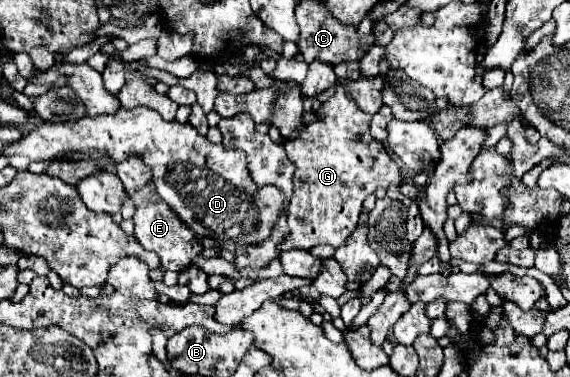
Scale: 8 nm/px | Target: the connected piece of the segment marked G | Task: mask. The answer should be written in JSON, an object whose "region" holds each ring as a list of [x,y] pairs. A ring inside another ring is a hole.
{"region":[[[336,83],[336,93],[320,105],[316,111],[316,121],[302,127],[302,131],[284,143],[284,149],[288,153],[288,159],[294,163],[294,197],[288,207],[288,227],[290,235],[284,239],[284,247],[280,251],[288,249],[312,249],[316,245],[332,245],[334,249],[344,245],[348,235],[356,229],[362,203],[368,195],[372,195],[376,189],[388,189],[390,185],[400,185],[400,169],[386,153],[384,145],[370,135],[370,115],[364,115],[360,107],[356,107],[356,101],[350,97],[348,87],[342,83]]]}

